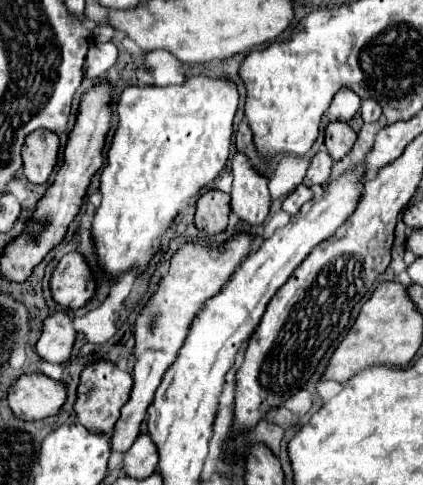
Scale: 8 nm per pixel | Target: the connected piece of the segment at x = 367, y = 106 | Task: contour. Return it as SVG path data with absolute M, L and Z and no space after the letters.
M375 100L361 102L361 116L365 122L377 122L381 118L381 106Z

